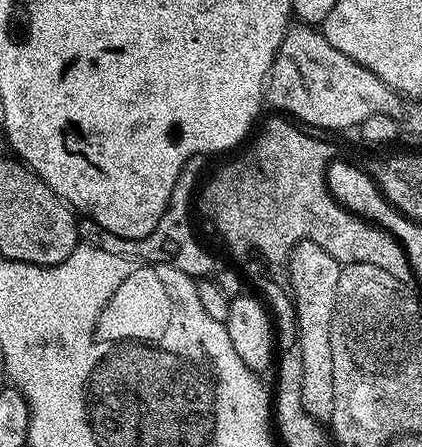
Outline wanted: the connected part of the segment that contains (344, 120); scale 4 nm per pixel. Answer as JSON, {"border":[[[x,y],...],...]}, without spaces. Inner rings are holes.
{"border":[[[303,23],[289,24],[278,47],[272,69],[268,73],[266,101],[269,106],[272,104],[276,108],[273,110],[316,131],[355,130],[363,121],[370,119],[370,115],[399,118],[406,105],[405,98],[382,83],[374,71],[342,55],[342,51],[327,41],[319,28]]]}

